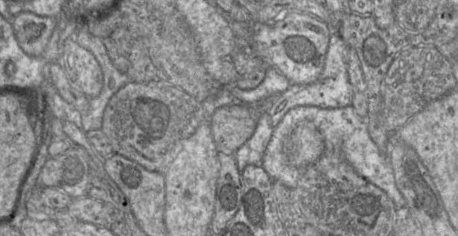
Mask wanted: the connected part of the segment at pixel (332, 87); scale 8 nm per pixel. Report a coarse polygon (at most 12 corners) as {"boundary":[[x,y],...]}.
{"boundary":[[332,33],[319,78],[292,84],[268,114],[273,128],[297,106],[352,105],[349,46]]}

